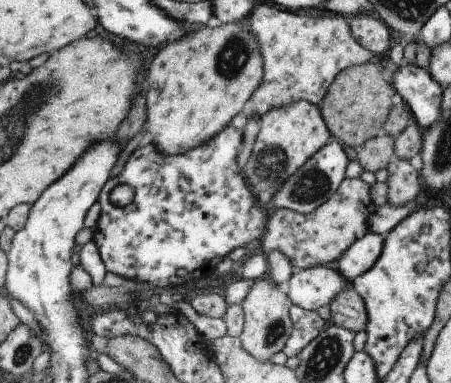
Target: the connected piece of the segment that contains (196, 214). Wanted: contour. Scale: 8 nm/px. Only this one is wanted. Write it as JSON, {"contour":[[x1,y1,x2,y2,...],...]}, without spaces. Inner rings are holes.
{"contour":[[235,124,234,128,227,126,223,132,217,134,217,136,215,136,211,142,207,142,205,146,197,146,197,148,193,148,193,150,185,150,185,154,165,154,165,150,161,150,161,146,155,146,152,141,142,148,139,148,139,150,133,150,121,172,113,176,113,180,110,178,108,184,105,185,104,192,101,193,99,200,101,206,100,217,93,229,93,240,98,244,103,262,105,262,109,272,113,272,113,274,117,274,125,280,151,283,153,286,183,286,190,284,193,280,199,280,201,278,207,279,209,276,214,275,217,266,219,266,219,262,221,262,229,252,239,246,247,246,255,242,254,240,259,240,265,236,265,230,268,229,269,218,271,218,271,210,260,205,260,198,256,192,252,190,252,187,249,186,248,178,245,177,244,174,241,174,241,172,243,172,242,168,239,169,237,162,235,162,237,152,239,152,239,149,243,146,243,131,237,132,235,130,237,129,235,128,236,125,238,124],[119,184,129,184,129,186,135,190,135,200,133,200,133,204,129,204,129,206,117,206,117,204,111,202,111,192,113,192],[135,224,201,224,201,234,197,232,197,228,189,228,189,234,193,234,191,238,189,238,189,236,181,236,181,234,175,232,175,230,171,230,171,232,169,232,169,230,167,230,167,232,163,232,163,230,151,230,151,232,143,234,143,238,141,238,141,242,139,242,139,246,137,246,137,254,139,254,139,266,143,268,143,272,147,272,149,280,139,280,139,278,135,278]]}

